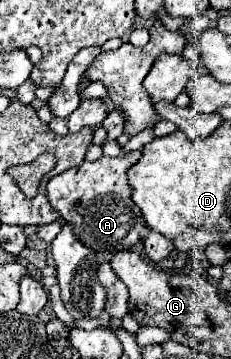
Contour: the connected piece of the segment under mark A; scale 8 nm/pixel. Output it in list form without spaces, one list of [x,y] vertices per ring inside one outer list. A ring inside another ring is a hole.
[[[132,151],[124,157],[102,157],[94,163],[80,163],[76,169],[68,169],[48,181],[48,201],[50,205],[60,213],[60,217],[74,227],[74,235],[78,241],[82,241],[86,247],[100,251],[100,253],[116,253],[116,251],[128,251],[132,249],[140,239],[142,231],[146,227],[140,209],[132,203],[132,187],[128,185],[126,171],[140,159],[140,151]]]

